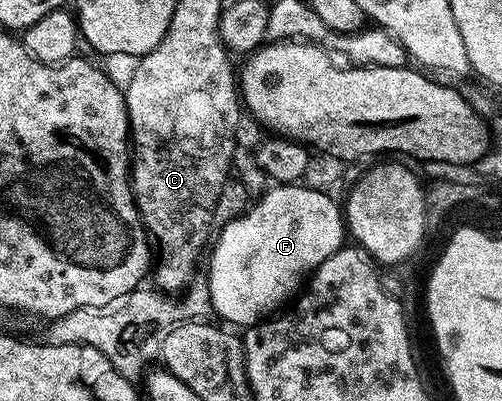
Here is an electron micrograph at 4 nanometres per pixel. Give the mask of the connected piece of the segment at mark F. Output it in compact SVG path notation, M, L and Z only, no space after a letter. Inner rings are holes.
M278 184L270 189L274 190L268 191L259 202L257 199L245 214L221 227L222 235L218 243L217 238L213 243L214 251L213 246L209 251L210 305L213 313L223 318L223 323L231 322L226 323L231 327L252 327L285 307L295 297L307 275L344 246L344 214L333 197L310 184Z

